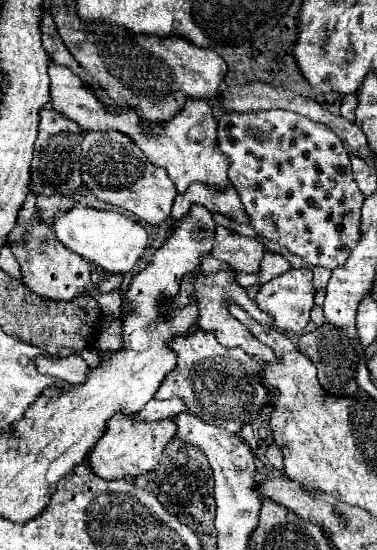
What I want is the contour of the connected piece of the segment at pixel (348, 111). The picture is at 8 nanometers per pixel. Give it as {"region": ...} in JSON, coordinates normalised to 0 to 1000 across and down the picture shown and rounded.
{"region":[[[939,167],[939,171],[918,171],[918,175],[907,175],[907,196],[902,196],[902,207],[907,207],[918,218],[939,218],[944,189],[950,189],[944,167]]]}

